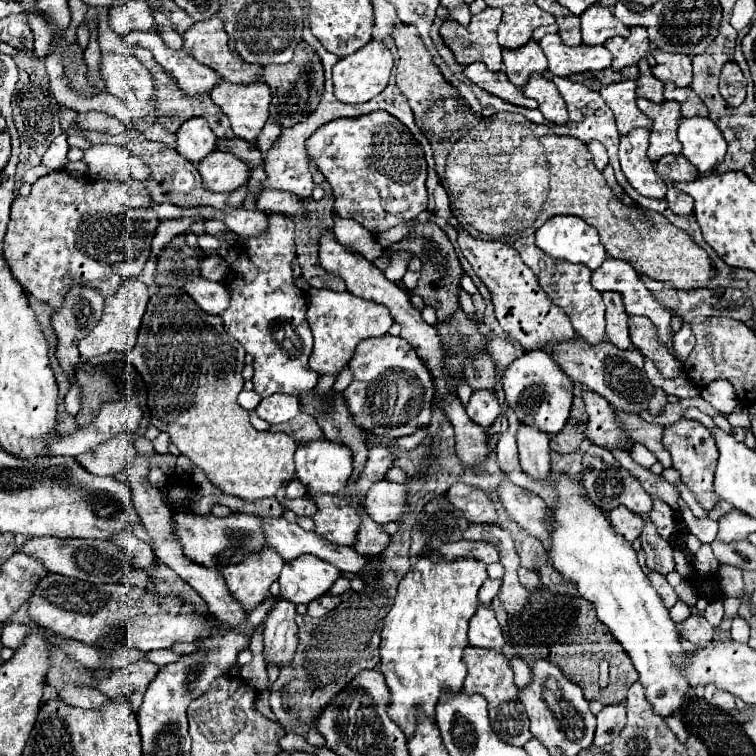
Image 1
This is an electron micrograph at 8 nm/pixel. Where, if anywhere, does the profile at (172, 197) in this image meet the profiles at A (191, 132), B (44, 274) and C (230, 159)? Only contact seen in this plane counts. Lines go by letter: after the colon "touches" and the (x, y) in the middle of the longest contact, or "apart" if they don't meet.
A: touches (184, 157)
B: touches (149, 191)
C: touches (204, 185)

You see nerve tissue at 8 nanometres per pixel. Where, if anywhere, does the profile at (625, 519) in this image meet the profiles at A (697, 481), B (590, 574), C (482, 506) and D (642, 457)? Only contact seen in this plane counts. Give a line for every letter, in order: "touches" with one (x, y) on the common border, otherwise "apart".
A: apart
B: touches (619, 534)
C: apart
D: apart

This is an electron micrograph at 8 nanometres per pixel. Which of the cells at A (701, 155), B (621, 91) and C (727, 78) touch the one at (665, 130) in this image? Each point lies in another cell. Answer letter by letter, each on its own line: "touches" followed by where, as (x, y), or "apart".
A: touches (677, 136)
B: touches (644, 113)
C: apart

